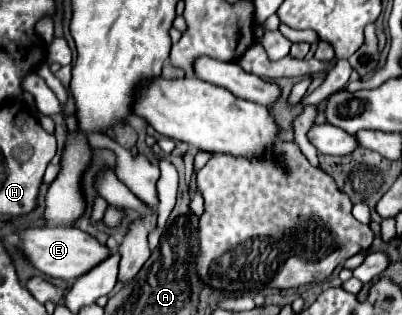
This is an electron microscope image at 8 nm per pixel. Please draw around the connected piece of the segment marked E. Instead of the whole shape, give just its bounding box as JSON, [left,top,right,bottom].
[20,226,112,282]

